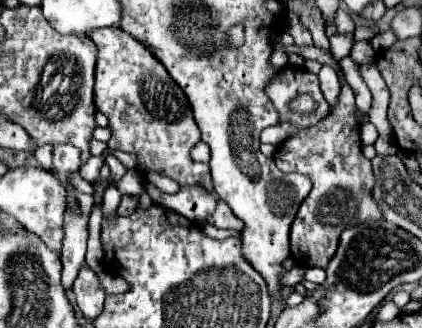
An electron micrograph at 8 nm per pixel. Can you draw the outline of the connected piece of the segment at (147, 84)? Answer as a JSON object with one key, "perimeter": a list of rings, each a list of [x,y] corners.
{"perimeter":[[[121,28],[93,30],[89,38],[99,50],[95,66],[95,106],[109,118],[113,132],[107,142],[109,148],[137,154],[137,168],[141,172],[159,172],[179,184],[203,184],[211,188],[209,164],[197,164],[189,156],[191,148],[201,140],[191,106],[163,64],[145,44]]]}

